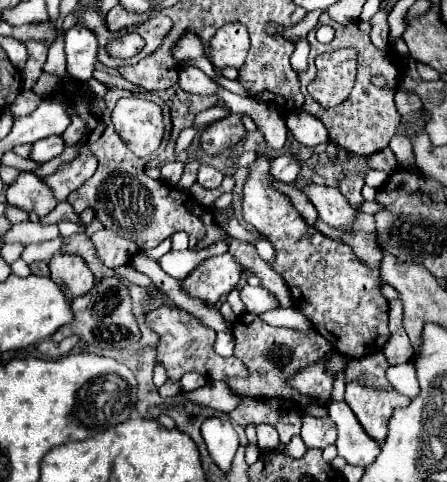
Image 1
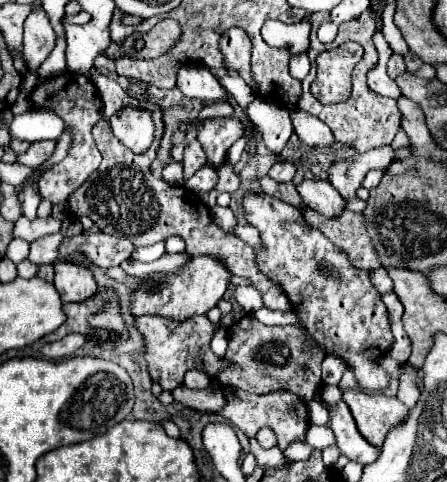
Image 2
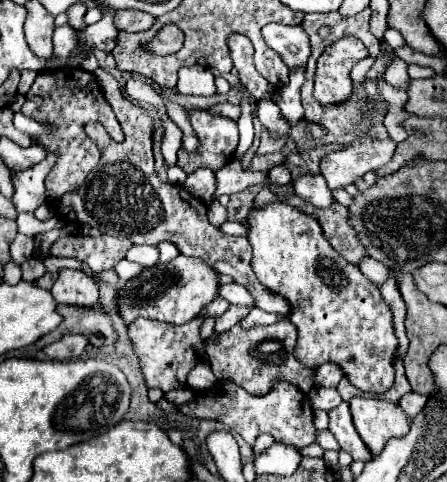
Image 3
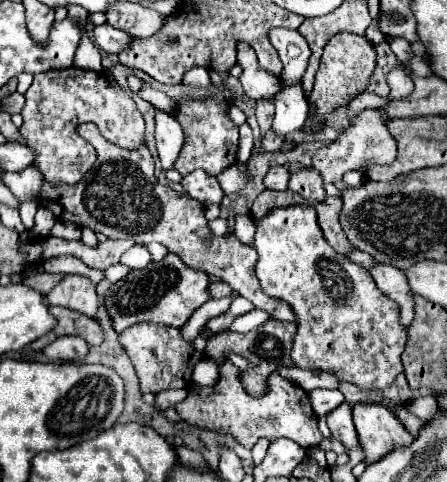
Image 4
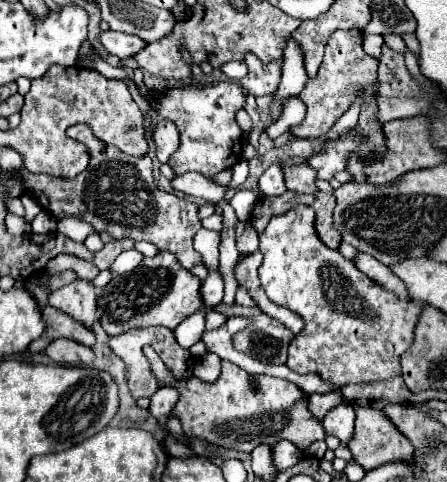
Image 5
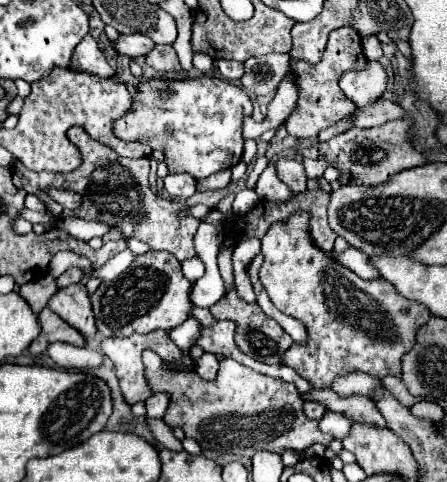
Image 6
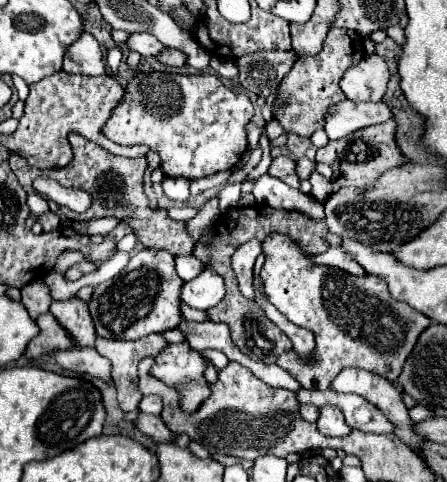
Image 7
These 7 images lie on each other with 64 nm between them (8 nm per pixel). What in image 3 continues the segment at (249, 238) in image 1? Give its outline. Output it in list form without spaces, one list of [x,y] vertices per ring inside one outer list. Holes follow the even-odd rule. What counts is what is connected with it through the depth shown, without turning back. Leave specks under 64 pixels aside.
[[[214,200],[214,202],[208,206],[208,218],[210,218],[210,222],[212,222],[214,226],[222,226],[222,224],[226,222],[226,218],[228,218],[226,208],[220,206],[218,200]]]

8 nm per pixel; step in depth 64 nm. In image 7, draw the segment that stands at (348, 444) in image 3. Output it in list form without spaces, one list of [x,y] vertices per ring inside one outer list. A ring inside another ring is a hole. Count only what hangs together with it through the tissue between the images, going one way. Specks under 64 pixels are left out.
[[[320,408],[320,418],[316,426],[324,436],[348,436],[348,432],[352,430],[348,428],[344,414],[336,412],[336,408]]]

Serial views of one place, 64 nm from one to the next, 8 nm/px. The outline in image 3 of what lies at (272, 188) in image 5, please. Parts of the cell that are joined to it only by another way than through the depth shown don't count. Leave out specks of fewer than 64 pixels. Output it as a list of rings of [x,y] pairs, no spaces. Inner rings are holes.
[[[274,166],[270,172],[268,172],[268,178],[274,182],[274,184],[288,184],[292,182],[292,174],[286,166]]]

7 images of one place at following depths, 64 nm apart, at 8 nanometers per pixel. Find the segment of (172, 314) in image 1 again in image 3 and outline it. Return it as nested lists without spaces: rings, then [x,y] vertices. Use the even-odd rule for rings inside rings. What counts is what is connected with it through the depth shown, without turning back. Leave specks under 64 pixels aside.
[[[196,316],[194,320],[190,320],[188,324],[182,324],[182,326],[168,324],[168,322],[156,322],[150,318],[136,318],[128,326],[128,332],[132,338],[134,350],[140,358],[140,366],[142,366],[148,388],[160,388],[162,392],[170,392],[174,388],[184,388],[188,372],[198,362],[208,364],[208,356],[204,350],[206,342],[200,336],[202,324],[204,324],[204,318]]]

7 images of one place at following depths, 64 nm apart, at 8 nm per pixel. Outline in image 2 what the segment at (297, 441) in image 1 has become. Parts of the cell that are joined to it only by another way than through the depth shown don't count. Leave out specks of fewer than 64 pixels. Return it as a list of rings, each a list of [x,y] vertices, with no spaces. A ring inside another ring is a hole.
[[[292,442],[292,444],[284,450],[284,456],[286,456],[288,460],[306,460],[310,454],[312,454],[312,448],[310,448],[306,442]]]

